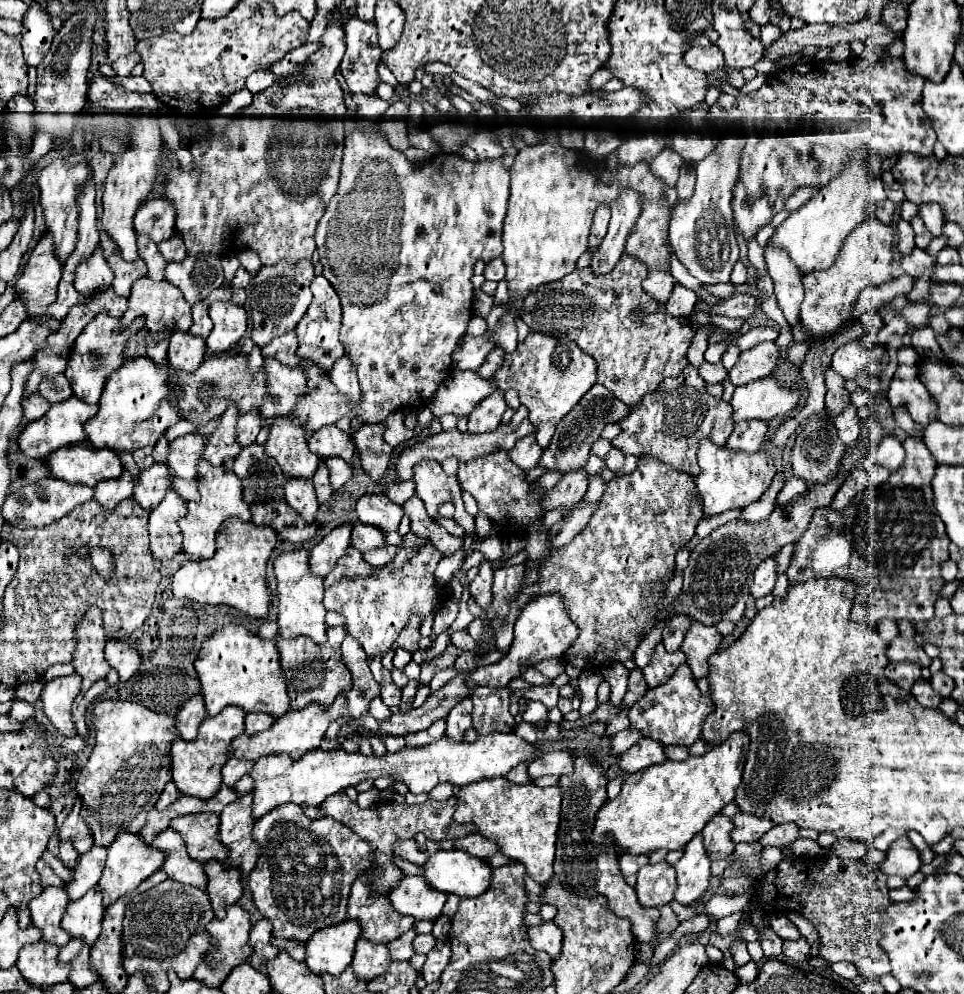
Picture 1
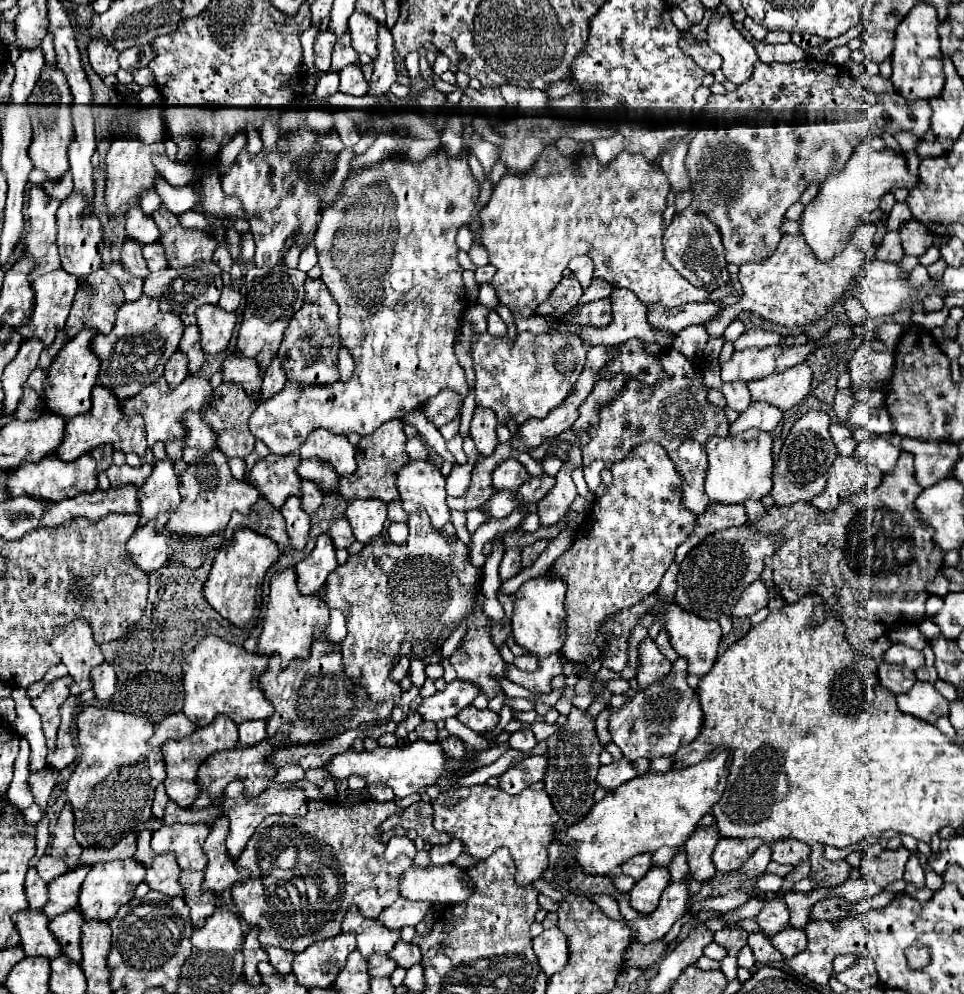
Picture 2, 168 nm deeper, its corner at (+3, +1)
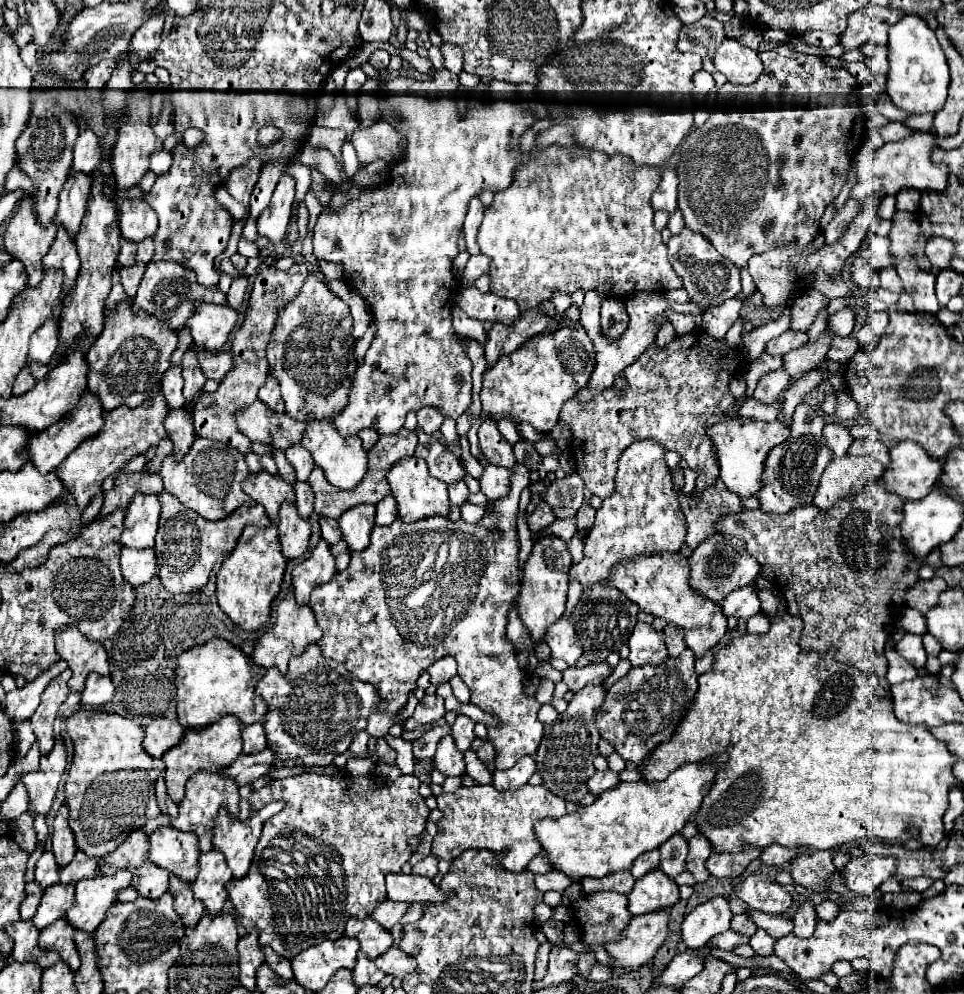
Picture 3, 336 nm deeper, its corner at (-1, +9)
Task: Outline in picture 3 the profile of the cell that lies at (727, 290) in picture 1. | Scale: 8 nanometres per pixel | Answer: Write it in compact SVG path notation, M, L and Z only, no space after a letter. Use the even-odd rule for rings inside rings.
M548 147L536 153L520 155L514 183L498 191L494 201L484 211L478 233L478 245L492 259L490 279L492 293L514 299L522 311L536 307L552 297L554 291L572 293L576 289L596 289L604 297L626 299L634 291L668 293L682 289L682 279L676 275L666 257L666 245L660 231L654 227L652 193L660 185L660 169L652 165L636 165L624 155L604 155L590 151L586 155L568 153L564 147Z

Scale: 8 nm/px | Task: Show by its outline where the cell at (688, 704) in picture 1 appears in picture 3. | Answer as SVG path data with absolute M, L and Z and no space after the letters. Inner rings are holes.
M686 649L678 657L668 657L660 667L636 667L626 677L618 679L606 693L596 725L600 735L608 739L624 761L640 765L660 743L668 741L688 709L692 707L698 691L698 675L694 671L694 653Z

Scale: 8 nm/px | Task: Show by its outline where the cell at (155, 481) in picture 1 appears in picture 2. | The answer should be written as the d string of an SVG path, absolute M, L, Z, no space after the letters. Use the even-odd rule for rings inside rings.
M110 487L108 491L96 489L92 493L80 493L72 499L52 503L46 507L40 527L54 529L76 517L100 521L110 513L138 513L138 487Z

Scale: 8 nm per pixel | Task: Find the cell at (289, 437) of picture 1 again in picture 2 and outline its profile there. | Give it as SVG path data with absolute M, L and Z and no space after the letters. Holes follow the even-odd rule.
M268 455L248 471L246 481L258 487L274 509L280 509L288 497L300 497L300 477L296 475L298 463L300 459L294 455Z

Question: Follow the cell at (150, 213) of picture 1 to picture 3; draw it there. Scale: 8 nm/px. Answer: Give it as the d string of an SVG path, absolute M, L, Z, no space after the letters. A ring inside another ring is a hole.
M124 199L120 205L120 231L130 241L152 237L158 227L154 209L144 199Z

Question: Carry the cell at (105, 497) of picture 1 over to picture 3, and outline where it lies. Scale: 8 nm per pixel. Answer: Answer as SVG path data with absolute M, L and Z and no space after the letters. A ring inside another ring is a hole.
M198 437L192 445L190 455L178 461L174 455L168 455L162 461L158 475L164 481L164 489L180 499L180 503L208 521L218 521L228 517L242 503L250 503L248 495L242 491L242 481L248 475L244 455L234 447L228 447L220 441Z

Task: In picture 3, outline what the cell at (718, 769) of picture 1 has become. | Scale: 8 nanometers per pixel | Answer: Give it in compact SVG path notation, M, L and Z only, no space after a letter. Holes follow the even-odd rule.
M726 753L706 763L686 763L664 781L620 783L604 791L592 805L578 807L560 819L536 821L536 837L554 869L570 877L604 877L630 869L638 855L660 847L666 839L682 831L708 795L722 763L726 763Z

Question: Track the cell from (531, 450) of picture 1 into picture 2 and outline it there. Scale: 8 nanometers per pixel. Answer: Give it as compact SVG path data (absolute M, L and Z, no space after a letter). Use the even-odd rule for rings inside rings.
M508 459L508 461L502 461L494 469L492 487L496 491L518 491L520 483L524 483L524 479L528 479L528 471L524 469L524 465L514 459Z

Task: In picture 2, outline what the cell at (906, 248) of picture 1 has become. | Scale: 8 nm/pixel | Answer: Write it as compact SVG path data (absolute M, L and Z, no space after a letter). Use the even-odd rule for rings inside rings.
M890 231L884 235L880 247L874 251L874 257L880 261L890 261L890 263L898 263L904 257L904 249L902 249L902 241L900 241L900 233L898 231Z

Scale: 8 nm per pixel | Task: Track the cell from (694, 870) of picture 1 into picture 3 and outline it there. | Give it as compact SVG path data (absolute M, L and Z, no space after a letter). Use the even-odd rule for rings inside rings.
M652 911L646 915L636 915L628 929L624 931L624 939L606 945L606 951L614 957L614 971L632 971L648 963L658 947L664 943L668 935L670 911Z

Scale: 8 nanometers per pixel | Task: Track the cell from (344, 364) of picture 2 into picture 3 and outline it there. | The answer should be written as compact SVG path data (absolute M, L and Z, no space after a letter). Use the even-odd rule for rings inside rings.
M368 327L368 331L364 333L364 337L362 339L358 339L356 343L354 343L354 355L356 355L356 361L358 363L362 363L362 359L364 359L364 353L366 353L366 349L370 347L370 341L372 341L372 335L374 335L374 329L376 327Z

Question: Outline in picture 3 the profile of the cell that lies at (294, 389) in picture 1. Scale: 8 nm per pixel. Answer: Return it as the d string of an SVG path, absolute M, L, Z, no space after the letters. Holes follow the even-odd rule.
M202 347L200 349L200 367L208 379L222 381L224 375L234 367L234 355L230 351L220 351L220 353L208 353Z

